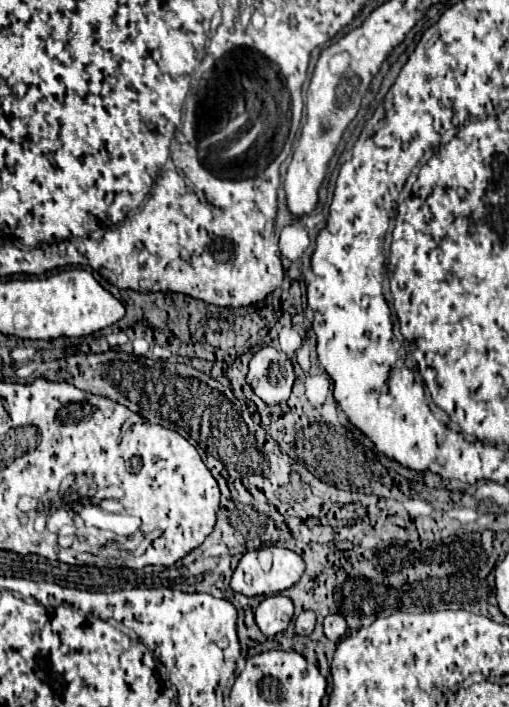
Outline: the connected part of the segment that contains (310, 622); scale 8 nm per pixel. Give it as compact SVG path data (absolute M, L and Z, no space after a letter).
M310 610L302 612L302 614L296 618L296 634L308 636L308 634L312 634L314 626L316 626L316 616L314 616L314 612L310 612Z

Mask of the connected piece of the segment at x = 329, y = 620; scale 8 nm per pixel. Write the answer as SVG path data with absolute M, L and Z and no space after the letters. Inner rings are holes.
M332 614L332 616L324 618L324 634L328 640L338 642L346 634L346 630L348 630L346 620L340 614Z

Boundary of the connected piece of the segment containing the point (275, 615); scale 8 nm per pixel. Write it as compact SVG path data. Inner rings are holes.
M268 596L256 608L256 624L264 636L276 636L284 632L292 620L294 606L286 596Z

